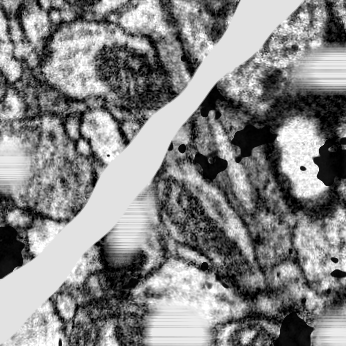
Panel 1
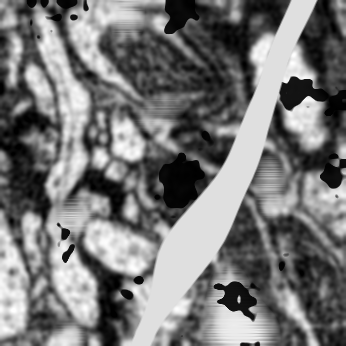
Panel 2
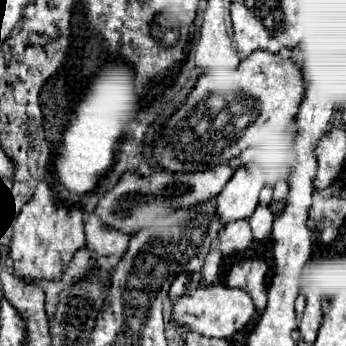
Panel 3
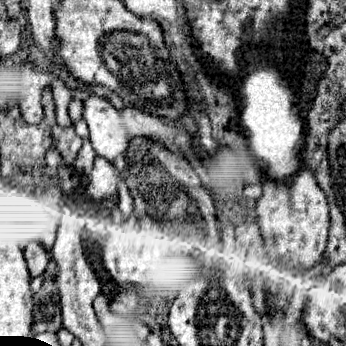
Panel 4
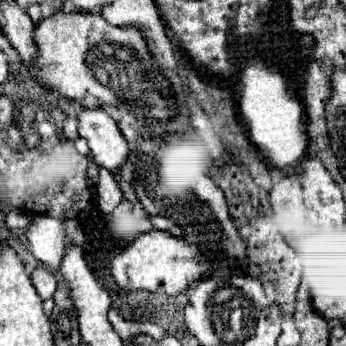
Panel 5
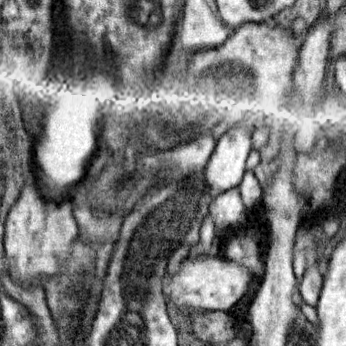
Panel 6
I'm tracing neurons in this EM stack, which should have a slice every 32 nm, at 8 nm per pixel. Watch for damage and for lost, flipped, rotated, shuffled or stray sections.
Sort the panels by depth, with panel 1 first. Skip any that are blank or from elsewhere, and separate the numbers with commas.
1, 5, 4, 6, 3, 2

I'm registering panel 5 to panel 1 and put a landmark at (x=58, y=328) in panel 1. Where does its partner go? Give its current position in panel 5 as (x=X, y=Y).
(x=36, y=304)

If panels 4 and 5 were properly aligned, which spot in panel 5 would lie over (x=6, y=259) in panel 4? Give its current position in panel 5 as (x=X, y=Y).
(x=14, y=287)

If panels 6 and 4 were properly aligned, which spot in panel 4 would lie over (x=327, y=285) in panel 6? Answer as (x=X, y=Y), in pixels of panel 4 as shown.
(x=19, y=256)

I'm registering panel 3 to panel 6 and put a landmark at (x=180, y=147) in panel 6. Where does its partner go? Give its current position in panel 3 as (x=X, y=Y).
(x=197, y=172)

